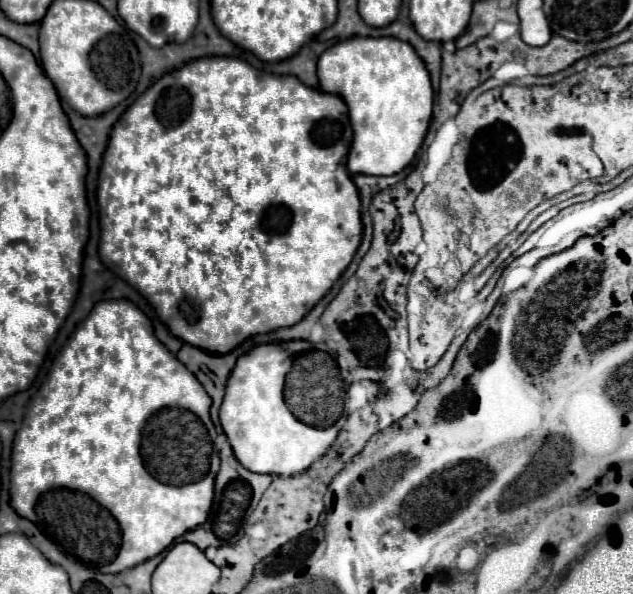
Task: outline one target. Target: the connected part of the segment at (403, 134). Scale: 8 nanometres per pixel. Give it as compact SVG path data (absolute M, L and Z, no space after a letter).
M351 37L345 39L331 49L327 49L319 57L317 77L321 91L339 95L347 103L351 127L353 127L353 145L349 151L347 169L353 175L395 175L403 171L419 151L423 137L427 133L431 121L433 107L433 87L429 73L425 71L425 63L417 59L417 53L409 43L401 43L399 39L389 37Z

